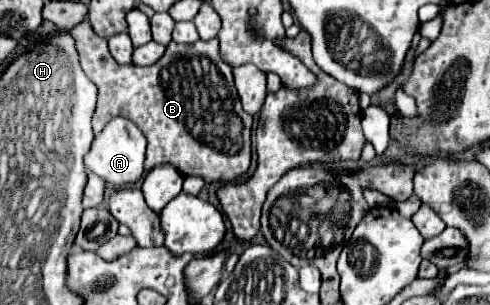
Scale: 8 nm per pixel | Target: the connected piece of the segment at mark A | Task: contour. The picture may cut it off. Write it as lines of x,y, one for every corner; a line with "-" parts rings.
115,117
111,119
105,129
93,139
93,145
89,153
85,155
85,167
99,175
107,185
113,187
123,187
137,183
143,175
143,161
145,161
145,135
131,123
129,119

